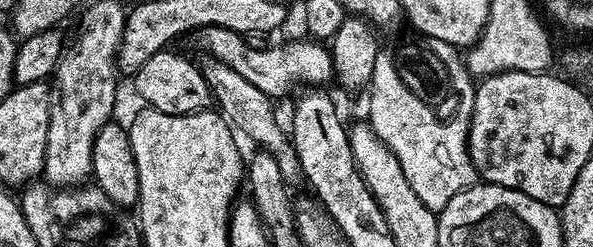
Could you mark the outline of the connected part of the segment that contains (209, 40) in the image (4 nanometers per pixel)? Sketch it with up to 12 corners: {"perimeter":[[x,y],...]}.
{"perimeter":[[223,26],[202,28],[206,57],[271,98],[334,79],[312,38],[255,50]]}

